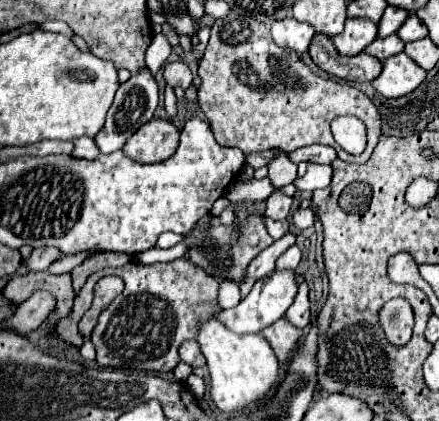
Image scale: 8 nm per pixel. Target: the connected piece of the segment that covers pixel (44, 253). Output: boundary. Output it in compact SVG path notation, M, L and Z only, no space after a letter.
M41 247L41 249L33 249L31 257L27 259L27 265L31 271L45 271L53 261L57 261L63 253L57 251L55 247Z

